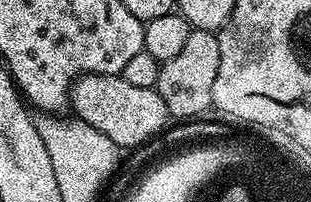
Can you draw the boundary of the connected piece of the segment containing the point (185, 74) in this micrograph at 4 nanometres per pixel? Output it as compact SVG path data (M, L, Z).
M213 31L188 33L188 42L172 61L161 64L158 69L157 91L164 97L167 116L174 121L194 121L206 110L214 107L216 73L220 73L220 41Z

